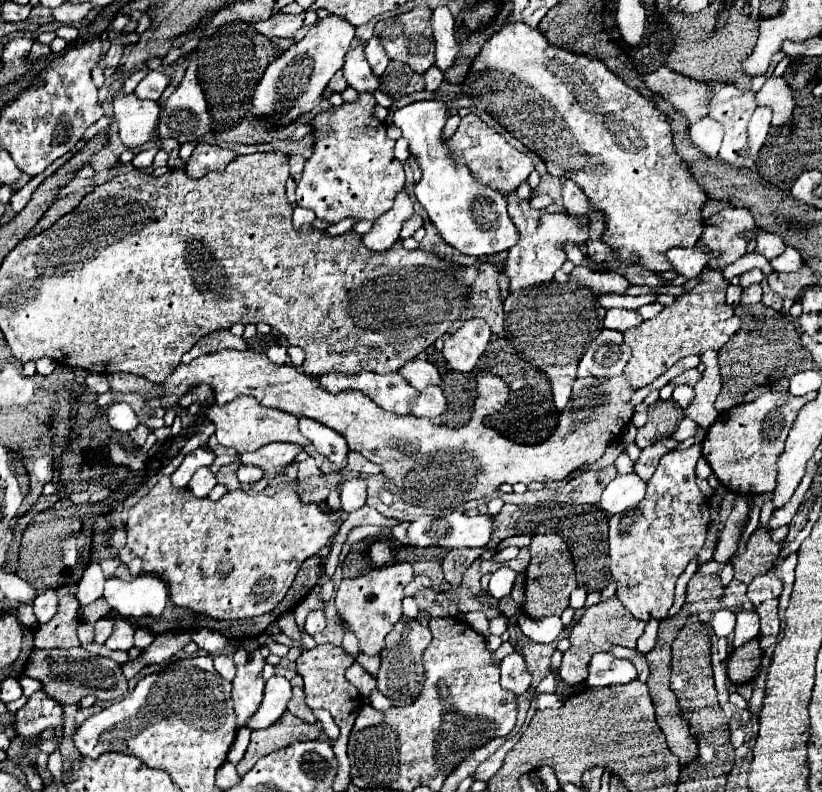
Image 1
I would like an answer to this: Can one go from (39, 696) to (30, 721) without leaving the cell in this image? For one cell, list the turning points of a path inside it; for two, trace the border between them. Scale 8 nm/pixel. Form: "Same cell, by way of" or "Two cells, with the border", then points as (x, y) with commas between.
Same cell, by way of (37, 704)

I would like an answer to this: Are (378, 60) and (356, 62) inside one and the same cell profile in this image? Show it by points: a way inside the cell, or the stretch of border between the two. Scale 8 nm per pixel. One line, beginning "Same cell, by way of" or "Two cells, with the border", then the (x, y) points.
Two cells, with the border (365, 45), (366, 59), (370, 64), (372, 73), (379, 78)

